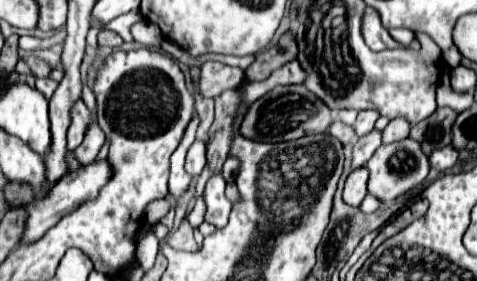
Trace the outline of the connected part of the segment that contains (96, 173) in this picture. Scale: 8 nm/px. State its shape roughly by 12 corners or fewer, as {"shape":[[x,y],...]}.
{"shape":[[107,158],[65,174],[29,212],[23,242],[39,240],[111,180]]}

